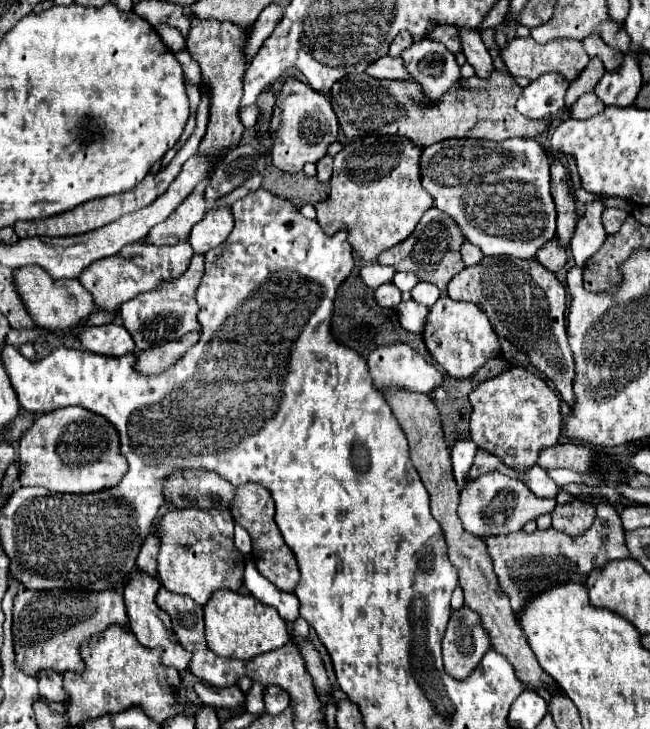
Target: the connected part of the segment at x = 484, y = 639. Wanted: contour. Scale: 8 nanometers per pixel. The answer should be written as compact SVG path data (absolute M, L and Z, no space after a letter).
M469 607L451 613L443 637L443 663L445 673L453 679L465 679L481 663L481 657L491 647L487 631L479 615Z

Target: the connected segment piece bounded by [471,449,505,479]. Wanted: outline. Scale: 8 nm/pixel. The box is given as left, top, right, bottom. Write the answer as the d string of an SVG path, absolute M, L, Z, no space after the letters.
M479 449L477 455L475 455L475 463L471 467L471 477L477 479L477 477L481 477L489 471L503 471L503 469L505 469L505 465L503 465L503 461L499 461L499 457Z

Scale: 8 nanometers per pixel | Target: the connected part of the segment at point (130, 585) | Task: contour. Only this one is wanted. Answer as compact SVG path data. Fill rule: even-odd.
M135 569L135 573L131 573L131 577L127 579L127 585L125 585L125 607L127 607L127 615L129 615L129 629L135 633L137 641L145 647L161 647L163 649L163 665L173 665L177 667L179 673L187 671L187 663L191 659L191 653L187 653L179 641L175 641L175 633L171 631L171 619L167 617L165 611L161 611L157 605L155 605L155 593L159 591L161 583L157 577L149 575L149 573L143 573L141 569Z

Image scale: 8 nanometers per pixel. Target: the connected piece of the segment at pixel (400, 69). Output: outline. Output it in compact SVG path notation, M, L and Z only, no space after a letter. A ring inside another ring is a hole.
M381 57L367 67L367 73L375 79L409 79L401 57Z

